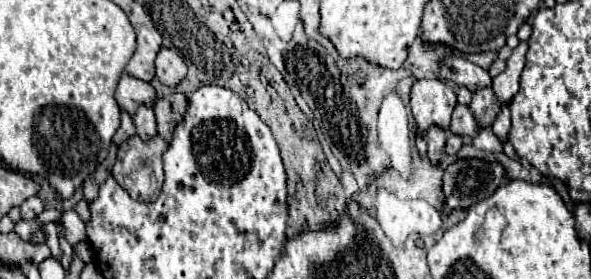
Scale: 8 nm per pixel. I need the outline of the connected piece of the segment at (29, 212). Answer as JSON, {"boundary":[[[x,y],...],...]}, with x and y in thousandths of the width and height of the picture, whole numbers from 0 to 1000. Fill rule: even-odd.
{"boundary":[[[54,703],[54,710],[37,724],[34,753],[37,753],[37,781],[41,789],[54,789],[54,781],[61,781],[74,753],[74,724],[64,703]]]}

